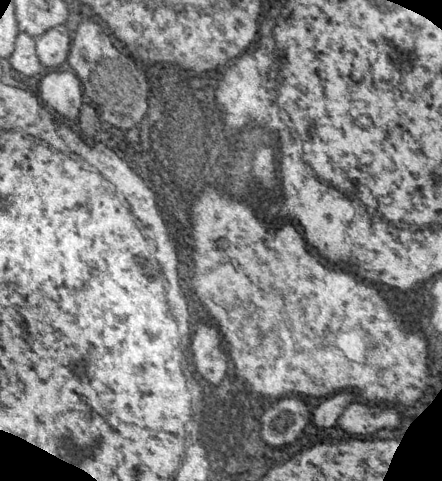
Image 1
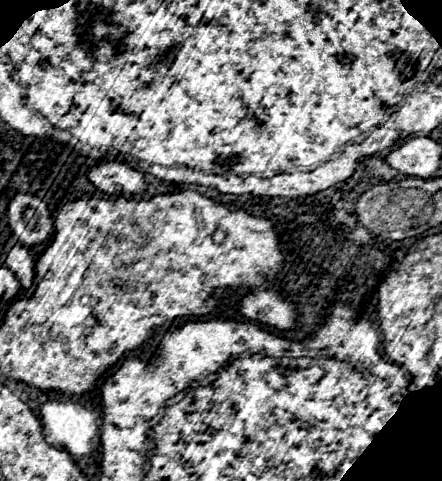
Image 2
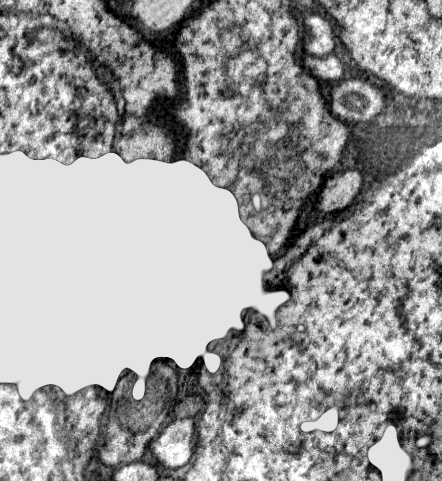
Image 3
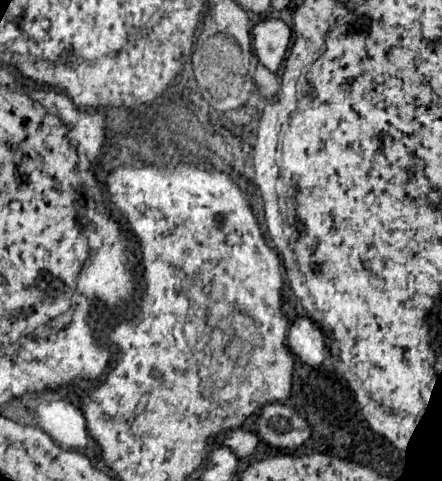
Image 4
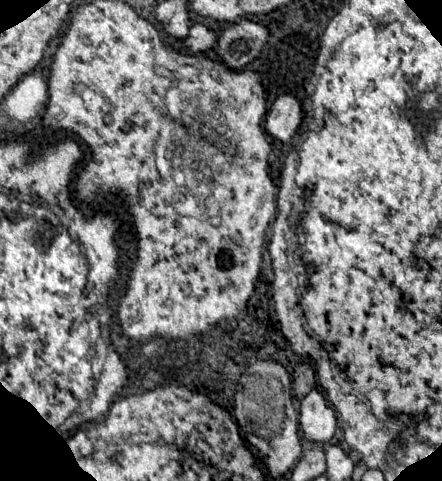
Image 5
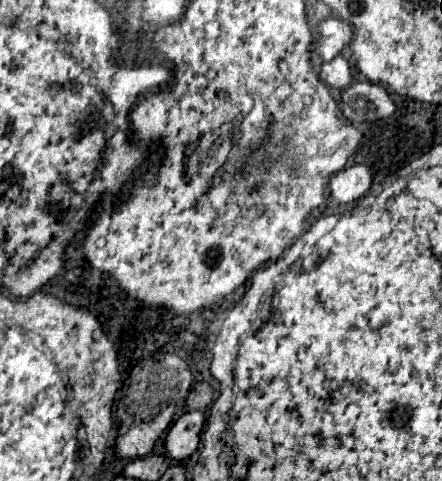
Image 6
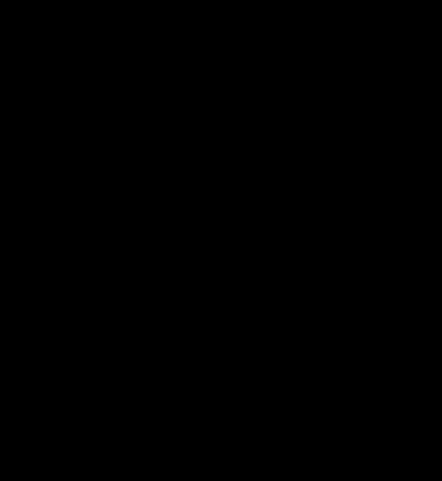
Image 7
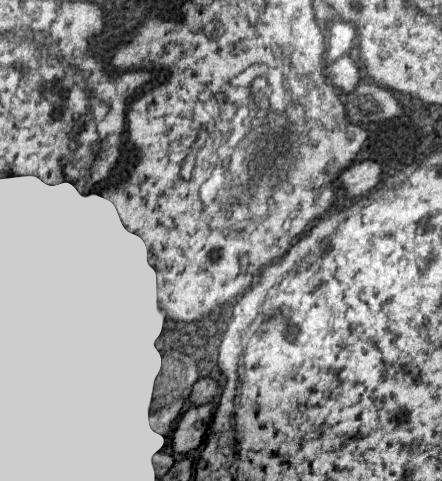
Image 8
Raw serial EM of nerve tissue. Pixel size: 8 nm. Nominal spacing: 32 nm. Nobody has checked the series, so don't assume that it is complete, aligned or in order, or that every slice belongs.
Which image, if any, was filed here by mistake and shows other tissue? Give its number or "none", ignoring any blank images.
none

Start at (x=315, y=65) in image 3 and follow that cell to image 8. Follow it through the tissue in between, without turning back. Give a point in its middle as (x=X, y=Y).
(x=345, y=74)

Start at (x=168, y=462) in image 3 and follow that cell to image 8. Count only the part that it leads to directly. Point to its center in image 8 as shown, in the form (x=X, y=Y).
(x=192, y=428)

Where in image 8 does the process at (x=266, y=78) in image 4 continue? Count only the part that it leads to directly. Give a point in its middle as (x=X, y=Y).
(x=205, y=390)

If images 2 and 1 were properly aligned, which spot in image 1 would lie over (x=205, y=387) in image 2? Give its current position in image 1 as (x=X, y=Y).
(x=361, y=194)

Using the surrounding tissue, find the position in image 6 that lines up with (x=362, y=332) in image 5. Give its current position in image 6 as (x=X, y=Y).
(x=271, y=401)

